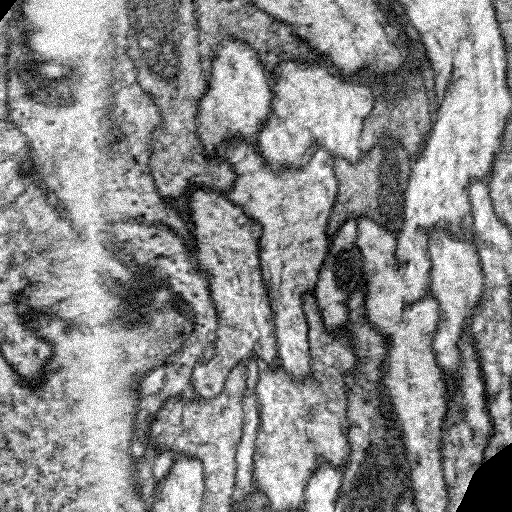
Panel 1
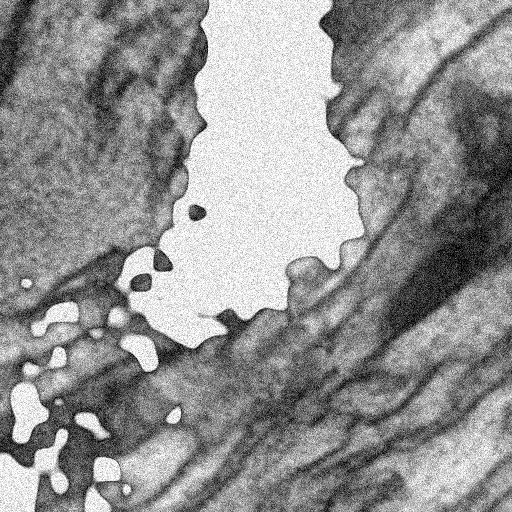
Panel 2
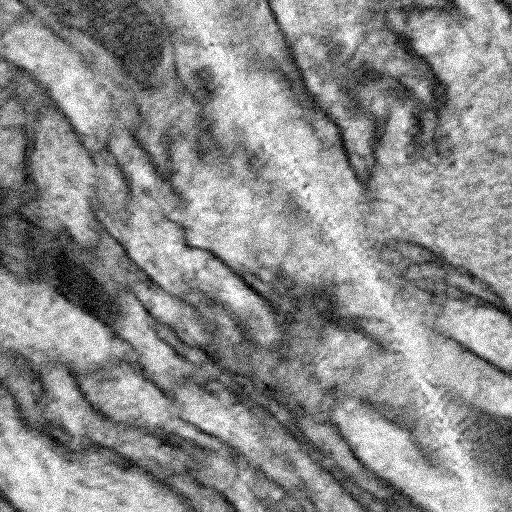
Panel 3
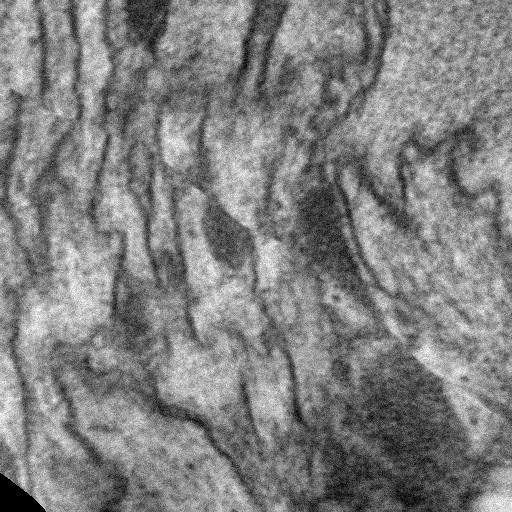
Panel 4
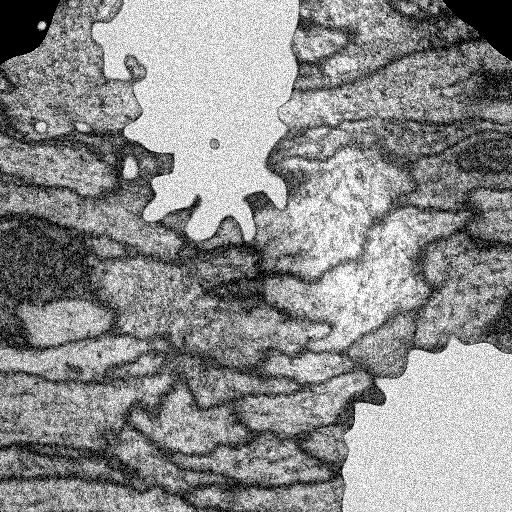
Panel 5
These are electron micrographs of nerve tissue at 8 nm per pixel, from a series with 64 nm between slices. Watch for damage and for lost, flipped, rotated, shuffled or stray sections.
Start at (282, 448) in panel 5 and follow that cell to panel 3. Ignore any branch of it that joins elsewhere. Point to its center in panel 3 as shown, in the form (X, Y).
(123, 394)

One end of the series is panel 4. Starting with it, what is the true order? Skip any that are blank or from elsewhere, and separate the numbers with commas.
4, 1, 3, 2, 5

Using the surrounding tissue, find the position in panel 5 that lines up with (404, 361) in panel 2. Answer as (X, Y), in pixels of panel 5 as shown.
(320, 450)

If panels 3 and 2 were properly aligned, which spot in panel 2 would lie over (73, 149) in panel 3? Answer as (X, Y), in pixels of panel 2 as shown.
(415, 130)

